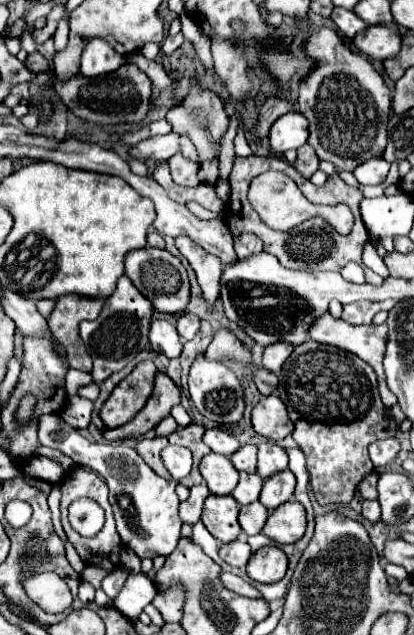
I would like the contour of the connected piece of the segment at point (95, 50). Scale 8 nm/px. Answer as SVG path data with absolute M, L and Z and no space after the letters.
M85 39L85 49L81 55L81 75L97 77L115 71L125 63L125 57L113 51L105 39Z

